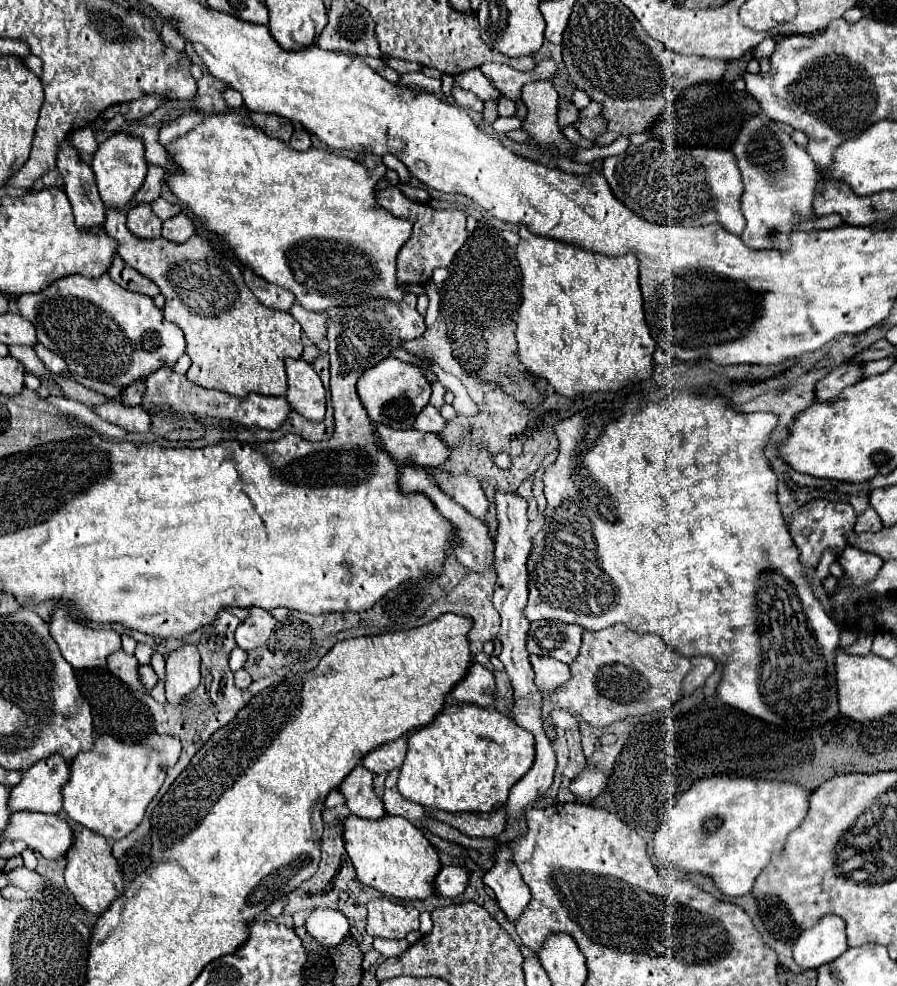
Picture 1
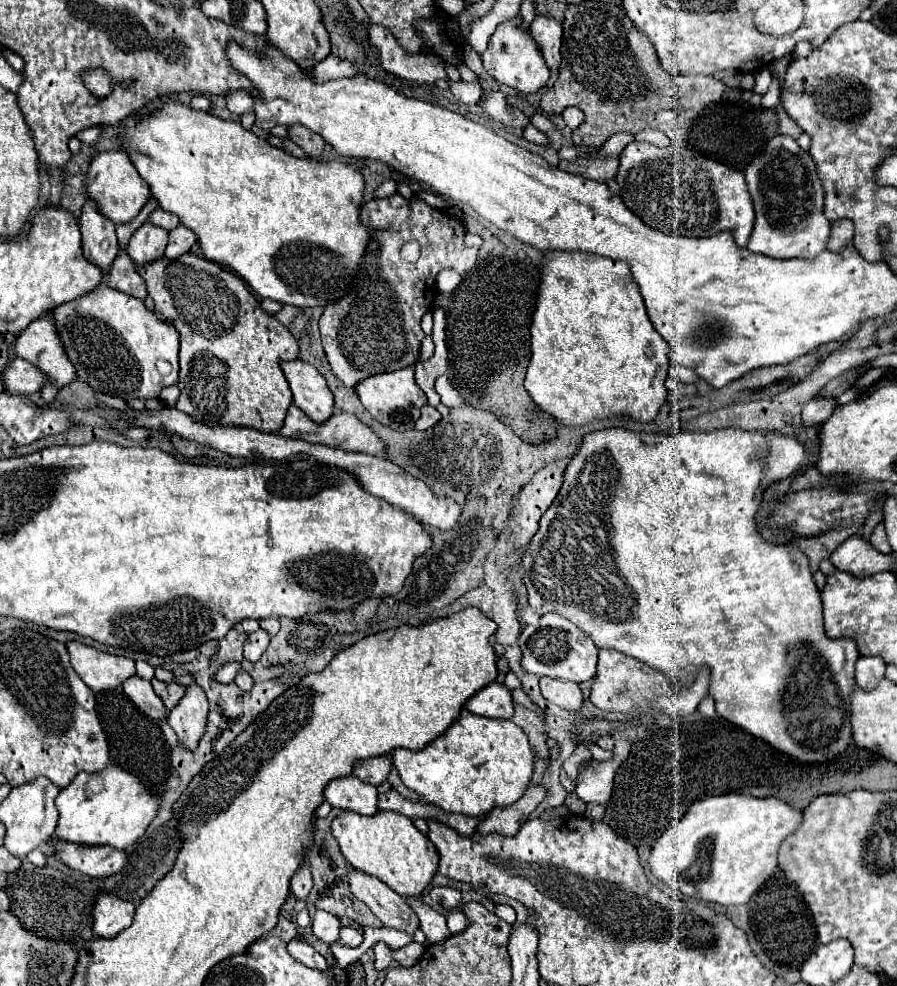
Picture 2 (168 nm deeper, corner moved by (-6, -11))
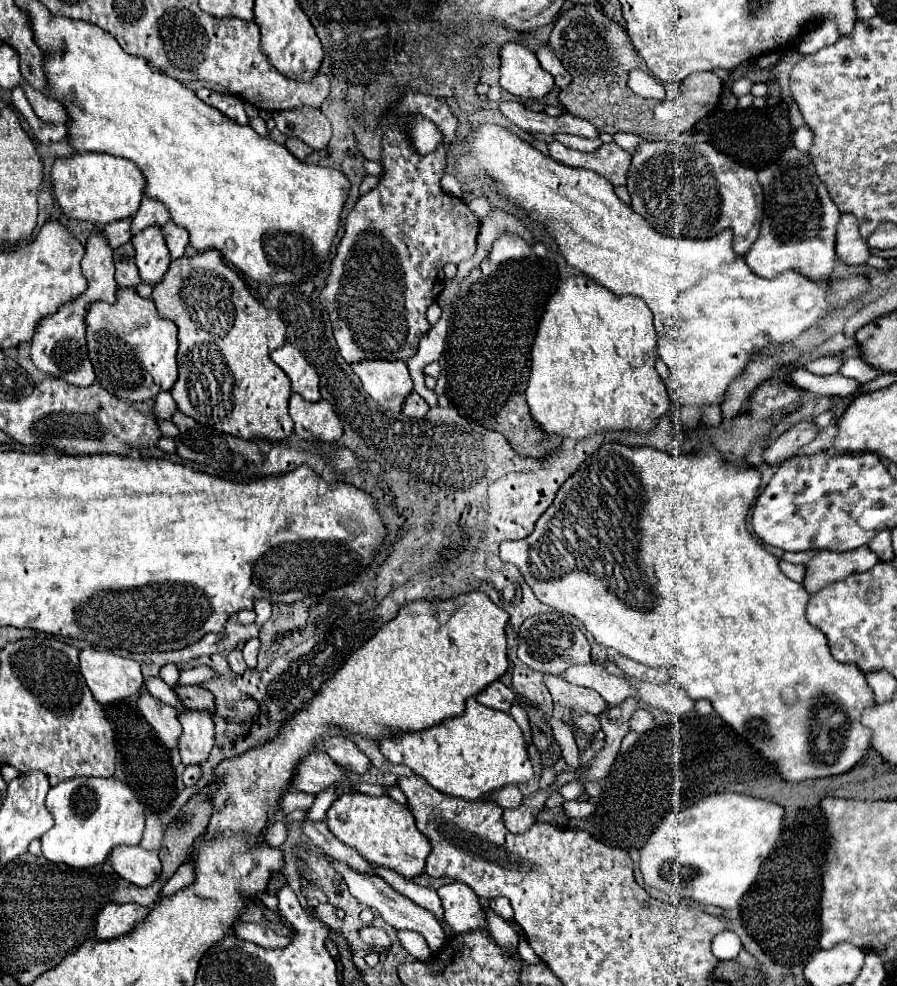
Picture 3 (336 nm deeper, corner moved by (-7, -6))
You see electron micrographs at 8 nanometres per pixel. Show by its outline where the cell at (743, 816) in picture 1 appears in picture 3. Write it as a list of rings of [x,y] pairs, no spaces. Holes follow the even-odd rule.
[[[740,793],[708,795],[698,803],[694,803],[692,807],[672,813],[650,835],[646,845],[640,849],[640,871],[644,875],[644,881],[658,891],[664,891],[674,897],[688,897],[704,905],[734,909],[744,897],[744,893],[756,881],[760,865],[770,857],[782,833],[782,821],[784,821],[784,807],[774,801]]]

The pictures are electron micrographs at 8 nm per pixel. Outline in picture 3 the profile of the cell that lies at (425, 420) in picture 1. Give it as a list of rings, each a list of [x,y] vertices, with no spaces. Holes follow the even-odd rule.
[[[410,393],[404,403],[404,415],[410,419],[422,419],[428,413],[428,409],[430,405],[418,393]]]

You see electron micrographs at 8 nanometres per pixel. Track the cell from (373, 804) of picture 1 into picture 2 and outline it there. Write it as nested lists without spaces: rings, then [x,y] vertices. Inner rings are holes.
[[[343,776],[331,780],[323,792],[325,800],[333,800],[333,808],[355,810],[359,814],[377,812],[377,788],[359,780],[357,776]]]

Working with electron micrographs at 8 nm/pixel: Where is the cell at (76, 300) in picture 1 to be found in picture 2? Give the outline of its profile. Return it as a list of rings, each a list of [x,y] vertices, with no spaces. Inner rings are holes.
[[[101,284],[93,292],[67,302],[53,312],[59,336],[63,340],[65,352],[77,368],[79,380],[87,382],[93,390],[119,396],[119,398],[159,398],[165,386],[177,384],[179,376],[179,332],[175,326],[161,322],[151,310],[143,306],[139,298],[133,298],[125,292],[117,292],[107,284]]]

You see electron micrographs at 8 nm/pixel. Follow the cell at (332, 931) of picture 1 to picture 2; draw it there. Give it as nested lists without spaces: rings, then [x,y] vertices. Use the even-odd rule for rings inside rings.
[[[341,928],[341,934],[339,934],[339,942],[345,944],[345,946],[359,946],[363,942],[363,930],[357,930],[357,928]]]

